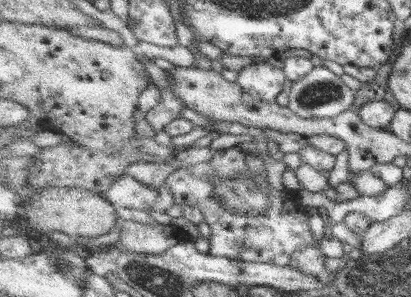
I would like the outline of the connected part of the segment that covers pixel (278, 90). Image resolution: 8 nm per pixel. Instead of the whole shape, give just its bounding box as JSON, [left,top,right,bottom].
[237,61,288,103]

